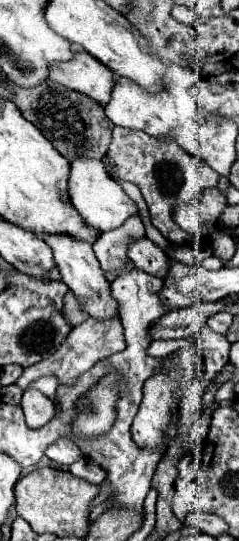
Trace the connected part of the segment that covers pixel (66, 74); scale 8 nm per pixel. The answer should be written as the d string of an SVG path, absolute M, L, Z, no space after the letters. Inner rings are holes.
M82 51L74 53L74 59L64 65L52 65L50 79L94 99L102 107L108 105L114 89L114 73Z

